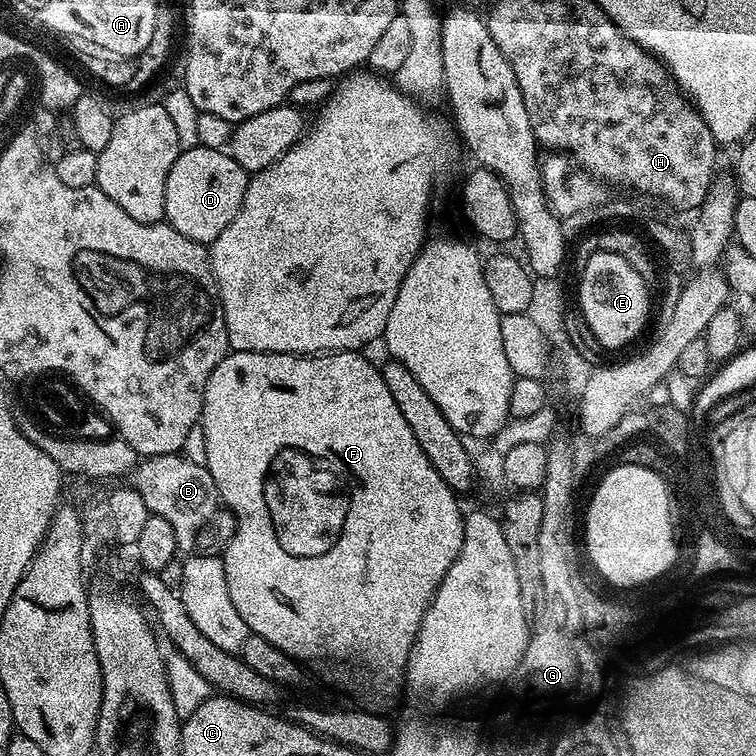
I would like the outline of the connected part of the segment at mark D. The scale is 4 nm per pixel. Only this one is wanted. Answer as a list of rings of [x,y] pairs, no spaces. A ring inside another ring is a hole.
[[[201,146],[183,149],[174,166],[170,166],[170,178],[166,178],[164,220],[178,230],[178,234],[186,234],[186,238],[210,246],[218,234],[234,222],[249,179],[249,173],[244,172],[227,151]]]

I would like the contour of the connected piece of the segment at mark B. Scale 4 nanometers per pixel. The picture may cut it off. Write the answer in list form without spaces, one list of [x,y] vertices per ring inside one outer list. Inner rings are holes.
[[[180,454],[149,456],[139,461],[131,471],[130,479],[131,487],[142,494],[142,502],[146,502],[149,513],[170,522],[177,553],[193,553],[200,530],[215,518],[222,506],[214,478],[210,478],[207,468],[196,465]]]

